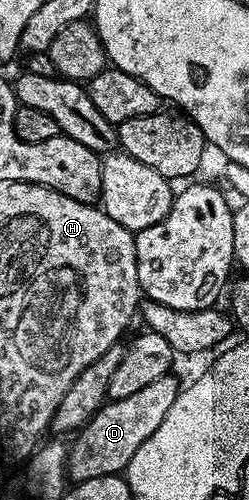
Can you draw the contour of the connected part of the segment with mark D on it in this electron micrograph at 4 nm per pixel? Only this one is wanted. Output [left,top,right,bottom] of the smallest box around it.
[67,373,181,484]

